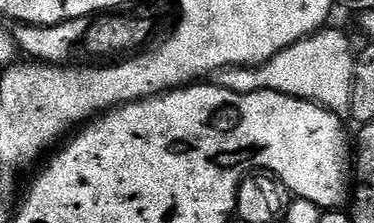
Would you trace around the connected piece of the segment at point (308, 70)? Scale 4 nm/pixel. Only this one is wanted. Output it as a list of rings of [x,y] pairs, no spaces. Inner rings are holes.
[[[323,28],[317,34],[284,48],[284,52],[272,56],[272,60],[263,66],[236,66],[223,70],[217,75],[217,85],[241,94],[271,90],[277,94],[302,98],[305,102],[315,102],[339,116],[349,115],[356,55],[350,47],[350,38],[338,30],[330,29]]]

